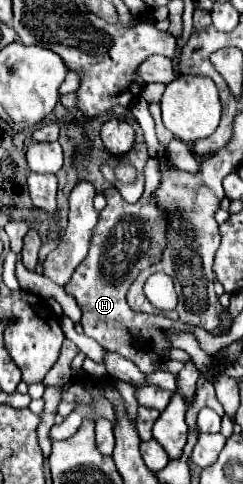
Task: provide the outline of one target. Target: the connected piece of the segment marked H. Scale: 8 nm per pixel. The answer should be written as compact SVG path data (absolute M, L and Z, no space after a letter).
M162 157L148 159L146 169L144 169L144 173L146 173L144 195L140 197L140 201L136 201L132 205L126 203L114 187L108 187L104 191L104 197L108 203L106 203L104 211L100 213L98 223L92 231L88 255L74 271L70 283L64 287L70 295L76 297L76 301L82 309L84 335L96 339L104 349L112 349L112 351L118 351L120 355L128 357L130 361L136 363L136 367L142 373L154 373L160 369L160 363L170 361L172 339L168 335L168 329L172 329L174 333L190 331L198 339L200 349L206 351L208 355L214 355L220 351L218 345L212 341L212 333L208 333L200 327L190 327L190 325L172 321L168 317L166 317L166 323L162 325L160 317L144 317L142 313L132 311L126 303L126 293L128 293L128 287L132 285L132 281L138 277L140 271L148 269L150 265L154 265L162 259L162 251L166 245L168 225L166 225L164 215L160 213L160 207L154 197L154 191L158 189L160 179L162 179L160 165L162 165Z

